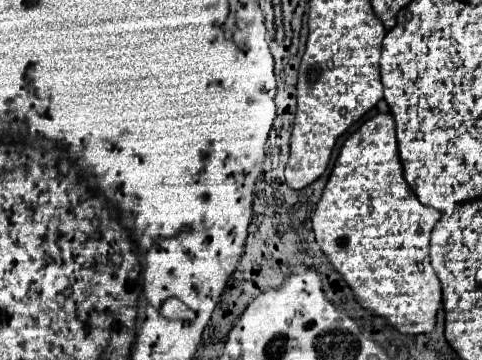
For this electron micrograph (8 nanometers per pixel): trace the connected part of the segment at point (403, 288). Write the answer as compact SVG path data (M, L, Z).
M379 113L365 121L347 137L325 185L321 201L313 213L313 233L333 267L353 289L357 303L379 317L385 317L399 333L419 335L435 329L435 317L441 307L441 283L429 263L429 235L441 213L415 197L403 179L403 167L397 153L395 121L389 113Z

